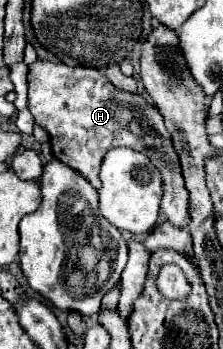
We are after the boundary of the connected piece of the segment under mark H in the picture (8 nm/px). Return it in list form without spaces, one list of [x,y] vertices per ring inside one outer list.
[[[38,60],[28,72],[28,110],[34,122],[50,136],[54,158],[80,172],[96,190],[100,188],[100,160],[116,146],[126,146],[142,152],[162,174],[162,202],[160,212],[176,228],[186,228],[190,222],[190,196],[184,186],[178,154],[172,138],[164,128],[160,112],[140,94],[118,90],[108,82],[102,70],[70,68],[66,64],[52,64]]]

